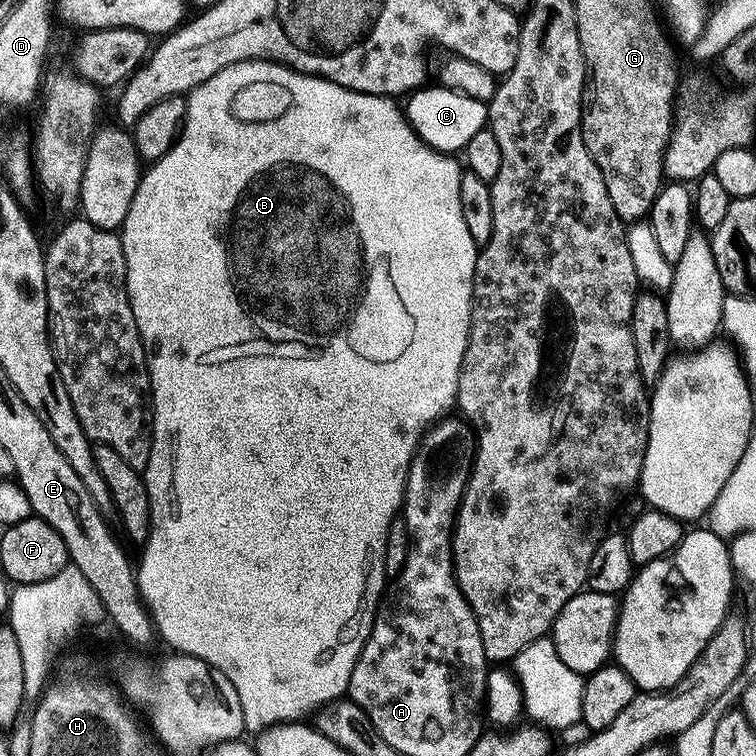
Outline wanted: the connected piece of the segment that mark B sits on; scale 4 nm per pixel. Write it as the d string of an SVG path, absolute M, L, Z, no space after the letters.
M251 60L251 61L250 61L250 62L246 62L246 63L245 63L245 64L235 64L235 65L234 65L234 66L230 66L230 67L229 67L229 68L227 68L227 69L226 69L226 70L222 70L222 74L218 74L218 75L217 75L217 76L215 76L215 77L214 77L214 78L210 78L210 82L206 82L206 83L205 83L205 84L203 84L203 86L202 86L202 87L201 87L201 88L197 88L197 89L196 89L196 91L195 91L195 92L193 92L193 93L191 93L191 95L189 95L189 96L188 96L188 97L187 97L187 101L188 101L188 118L187 118L187 120L185 120L185 122L184 122L184 127L183 127L183 129L182 129L182 131L181 131L181 133L180 133L180 139L179 139L179 140L177 140L177 141L176 141L176 145L175 145L175 146L174 146L174 147L173 147L173 148L172 148L172 149L171 149L171 150L170 150L170 154L166 154L166 158L162 158L162 159L161 159L161 160L160 160L160 161L158 161L158 163L156 163L156 164L153 164L153 165L151 165L151 167L149 167L149 168L148 168L148 169L147 169L147 171L145 171L145 172L144 172L144 173L143 173L143 176L142 176L142 179L141 179L141 182L140 182L140 189L139 189L139 190L138 190L138 194L137 194L137 195L136 195L136 197L135 197L135 198L134 198L134 206L130 206L130 214L129 214L129 215L128 215L128 217L127 217L127 218L126 218L126 222L125 222L125 223L124 223L124 226L123 226L123 229L122 229L122 239L123 239L123 241L124 241L124 249L125 249L125 250L126 250L126 262L127 262L127 263L128 263L128 297L129 297L129 298L130 298L130 302L131 302L131 303L132 303L132 309L133 309L133 310L134 310L134 318L135 318L135 319L136 319L136 321L137 321L137 322L138 322L138 330L139 330L139 331L140 331L140 333L141 333L141 334L142 334L142 342L143 342L143 343L144 343L144 349L145 349L145 350L146 350L146 354L147 354L147 355L148 355L148 369L149 369L149 370L150 370L150 378L151 378L151 379L152 379L152 391L151 391L151 393L150 393L150 395L151 395L151 397L152 397L152 453L151 453L151 454L150 454L150 468L147 468L147 469L146 469L146 471L144 471L144 473L142 473L142 475L143 475L143 478L144 478L144 485L145 485L145 486L147 486L147 487L148 487L148 493L149 493L149 494L150 494L150 506L151 506L151 507L152 507L152 533L151 533L151 534L150 534L150 538L149 538L149 539L148 539L148 542L147 542L147 544L145 544L145 545L143 545L143 548L142 548L142 552L144 552L144 557L142 557L142 558L141 558L141 560L140 560L140 562L139 562L139 560L138 560L138 583L139 583L139 586L140 586L140 597L142 597L142 598L143 598L143 600L144 600L144 603L145 603L145 605L146 605L146 607L147 607L147 609L148 609L148 611L149 611L149 612L151 612L151 614L152 614L152 623L153 623L153 624L155 624L155 625L156 625L156 631L157 631L157 633L158 633L158 636L159 636L159 639L160 639L160 640L161 640L161 641L163 641L163 640L165 640L165 642L166 642L166 643L168 643L168 644L169 644L169 646L170 646L170 647L172 647L172 649L171 649L171 651L172 651L172 652L173 652L173 653L176 653L176 654L179 654L179 655L182 655L182 656L193 656L193 657L194 657L194 658L198 658L198 659L199 659L199 660L204 660L204 661L205 661L205 662L206 662L206 663L208 663L208 664L209 664L209 665L210 665L210 666L211 666L211 667L212 667L212 668L213 668L213 669L214 669L214 670L218 670L218 671L219 671L219 672L221 672L221 673L222 673L222 674L226 674L226 678L230 678L230 682L234 682L234 690L238 690L238 698L239 698L239 699L240 699L240 701L241 701L241 702L242 702L242 710L243 710L243 711L244 711L244 726L245 726L245 729L247 729L247 731L248 731L248 732L249 732L249 733L251 733L251 732L253 732L253 734L259 734L259 733L261 733L261 732L263 732L263 731L265 731L265 730L267 730L267 729L269 729L269 728L272 728L272 727L273 727L273 726L274 726L274 725L275 725L275 724L287 724L287 723L289 723L289 722L300 722L300 721L303 721L303 720L304 720L304 719L305 719L305 718L308 718L308 717L304 717L304 716L308 716L308 715L310 715L310 714L311 714L311 712L312 712L312 711L313 711L313 712L312 712L312 714L311 714L311 716L312 716L312 715L313 715L313 713L315 713L315 712L316 712L316 711L317 711L317 710L320 710L320 709L322 709L322 708L324 708L324 706L325 706L325 705L329 705L329 704L333 704L333 703L335 703L335 702L336 702L336 701L339 701L339 700L340 700L340 699L341 699L341 697L343 697L343 696L344 696L344 695L345 695L345 693L347 693L347 691L348 691L348 683L349 683L349 682L350 682L350 678L351 678L351 677L352 677L352 675L353 675L353 674L354 674L354 666L355 666L355 665L356 665L356 663L357 663L357 662L358 662L358 658L359 658L359 657L360 657L360 655L361 655L361 654L362 654L362 650L363 650L363 649L364 649L364 647L365 647L365 646L366 646L366 642L367 642L367 641L368 641L368 639L369 639L369 638L370 638L370 634L371 634L371 633L372 633L372 627L374 627L374 626L375 626L375 625L376 625L376 613L377 613L377 612L379 612L379 610L380 610L380 605L381 605L381 603L382 603L382 597L383 597L383 596L384 596L384 595L385 595L385 592L386 592L386 577L387 577L387 576L388 576L388 571L387 571L387 570L386 570L386 546L387 546L387 545L388 545L388 535L389 535L389 534L390 534L390 526L391 526L391 525L392 525L392 521L393 521L393 520L395 520L395 519L397 519L397 517L399 517L399 516L400 516L400 515L401 515L401 512L402 512L402 509L403 509L403 507L404 507L404 495L405 495L405 494L406 494L406 490L407 490L407 489L408 489L408 475L409 475L409 474L410 474L410 470L411 470L411 469L412 469L412 459L414 459L414 458L415 458L415 456L416 456L416 452L417 452L417 451L418 451L418 449L420 449L420 441L421 441L421 439L422 439L422 437L423 437L423 435L424 435L424 433L425 433L425 432L427 432L427 431L428 431L428 429L429 429L429 428L431 428L431 427L433 427L433 425L435 425L435 424L436 424L436 423L437 423L437 422L439 422L439 421L441 421L441 420L443 420L443 419L445 419L445 417L447 417L447 416L448 416L448 415L449 415L449 413L451 413L451 412L448 412L448 411L450 411L450 410L451 410L451 408L452 408L452 411L453 411L453 408L454 408L454 405L455 405L455 404L456 404L456 403L457 403L457 398L456 398L456 392L457 392L457 390L459 390L459 388L460 388L460 371L461 371L461 370L462 370L462 366L463 366L463 365L464 365L464 355L465 355L465 354L466 354L466 350L467 350L467 349L468 349L468 336L469 336L469 335L470 335L470 334L471 334L471 332L472 332L472 295L473 295L473 294L474 294L474 278L475 278L475 277L476 277L476 263L477 263L477 262L478 262L478 258L479 258L479 257L480 257L480 252L479 252L479 251L478 251L478 249L477 249L477 246L476 246L476 243L475 243L475 242L474 242L474 238L470 238L470 229L469 229L469 228L467 228L467 226L466 226L466 218L462 218L462 194L461 194L461 192L462 192L462 178L463 178L463 177L464 177L464 172L463 172L463 171L462 171L462 164L461 164L461 161L460 161L460 160L459 160L459 159L456 159L456 158L453 158L453 157L452 157L452 156L451 156L451 155L448 155L448 154L445 154L445 153L442 153L442 152L435 152L435 151L434 151L434 149L433 149L433 148L432 148L432 147L430 147L430 145L429 145L429 144L425 144L425 143L424 143L424 141L423 141L423 140L421 140L421 139L420 139L420 135L418 135L418 134L417 134L417 132L416 132L416 131L415 131L415 130L413 130L413 129L412 129L412 126L411 126L411 124L409 124L409 122L408 122L408 117L407 117L407 115L406 115L406 112L405 112L405 109L404 109L404 108L403 108L403 107L401 107L401 105L400 105L400 108L399 108L399 106L398 106L398 105L396 105L396 104L399 104L399 103L397 103L397 101L396 101L396 100L395 100L395 99L392 99L392 98L389 98L389 97L386 97L386 96L367 96L367 95L366 95L366 94L362 94L362 93L361 93L361 92L351 92L351 91L350 91L350 89L349 89L349 88L343 88L343 87L342 87L342 86L338 86L338 85L337 85L337 84L335 84L335 83L334 83L334 82L330 82L330 81L329 81L329 80L323 80L323 78L322 78L322 77L321 77L321 76L305 76L305 75L304 75L304 73L302 73L302 72L296 72L296 71L295 71L295 70L294 70L294 69L292 69L292 68L286 68L286 67L284 67L284 65L283 65L283 64L269 64L269 63L268 63L268 61L267 61L267 60Z

